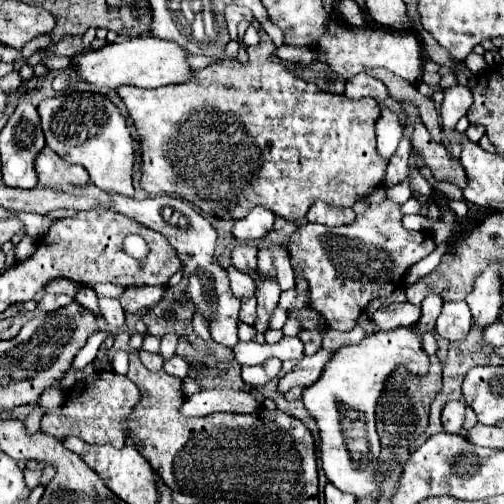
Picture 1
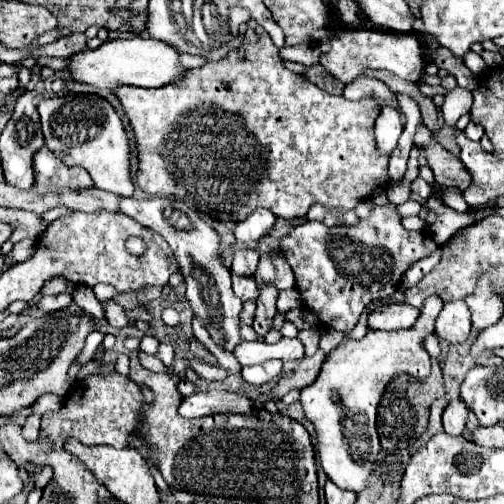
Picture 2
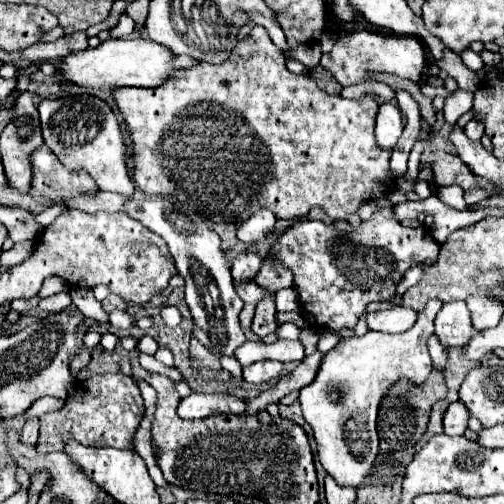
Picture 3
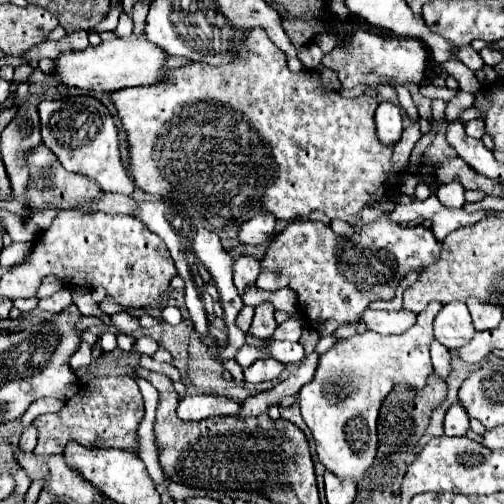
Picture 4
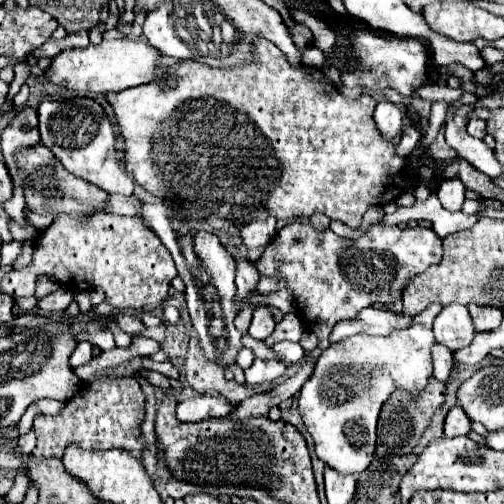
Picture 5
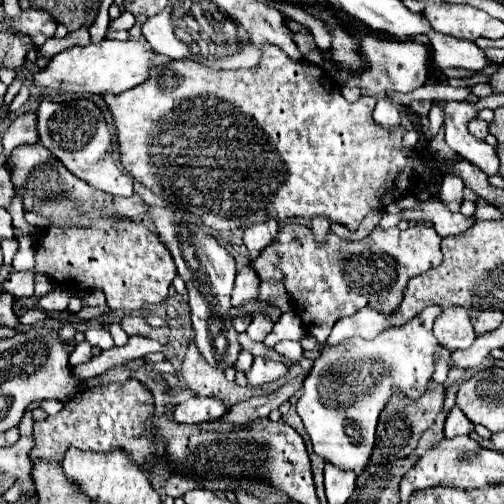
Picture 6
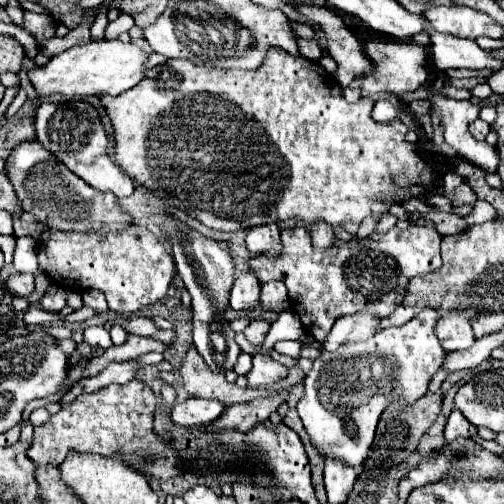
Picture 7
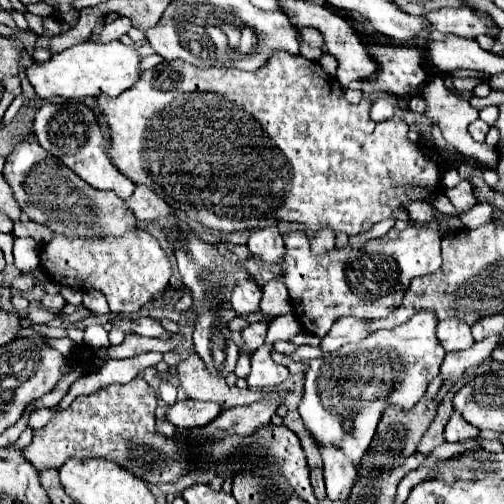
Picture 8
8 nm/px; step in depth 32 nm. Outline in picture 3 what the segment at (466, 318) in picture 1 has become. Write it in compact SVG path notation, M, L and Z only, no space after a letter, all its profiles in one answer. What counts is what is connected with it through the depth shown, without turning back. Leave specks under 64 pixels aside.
M448 302L436 316L436 336L446 346L464 346L474 336L466 302Z

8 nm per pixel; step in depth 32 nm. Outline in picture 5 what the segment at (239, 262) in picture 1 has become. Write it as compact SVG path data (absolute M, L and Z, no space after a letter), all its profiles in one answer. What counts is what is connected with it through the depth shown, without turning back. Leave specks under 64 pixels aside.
M240 260L236 264L236 296L244 302L244 298L256 290L260 274L256 272L256 262L252 260Z

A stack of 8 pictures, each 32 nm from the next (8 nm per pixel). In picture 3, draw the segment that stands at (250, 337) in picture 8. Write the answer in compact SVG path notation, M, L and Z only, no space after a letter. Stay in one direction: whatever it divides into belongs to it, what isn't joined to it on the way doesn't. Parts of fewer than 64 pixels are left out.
M266 290L264 298L256 304L256 316L252 322L252 330L254 334L258 334L260 338L268 336L270 332L274 332L276 326L276 304L274 304L274 294L272 290Z

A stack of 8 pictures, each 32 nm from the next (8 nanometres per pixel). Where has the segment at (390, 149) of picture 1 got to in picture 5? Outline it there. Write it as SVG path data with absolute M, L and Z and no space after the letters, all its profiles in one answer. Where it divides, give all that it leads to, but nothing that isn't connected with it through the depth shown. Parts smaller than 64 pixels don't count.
M388 100L378 102L376 112L374 112L374 120L376 120L380 134L386 140L392 140L402 132L402 112L396 104L392 104Z

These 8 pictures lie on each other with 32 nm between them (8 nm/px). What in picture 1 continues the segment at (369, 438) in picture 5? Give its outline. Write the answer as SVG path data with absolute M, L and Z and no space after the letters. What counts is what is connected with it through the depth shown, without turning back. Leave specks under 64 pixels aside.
M432 292L422 302L422 316L418 320L418 332L398 328L390 332L376 332L366 336L360 344L344 346L334 352L332 360L324 368L318 382L308 386L302 394L302 402L320 428L320 460L322 470L338 490L362 498L378 496L376 464L380 454L380 440L374 426L374 408L380 398L384 380L398 366L406 366L414 374L428 372L428 354L422 350L420 334L430 332L442 310L442 296Z

